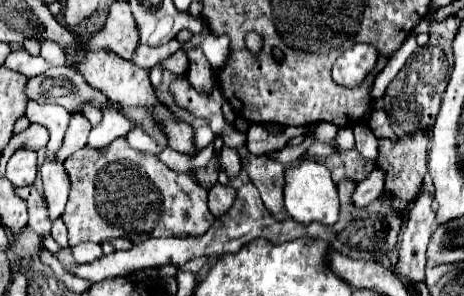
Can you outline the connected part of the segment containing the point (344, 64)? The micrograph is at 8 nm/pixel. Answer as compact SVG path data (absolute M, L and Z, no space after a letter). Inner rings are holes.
M355 44L337 58L331 68L331 76L343 88L357 88L375 68L377 58L379 52L377 48L373 48L373 44Z

